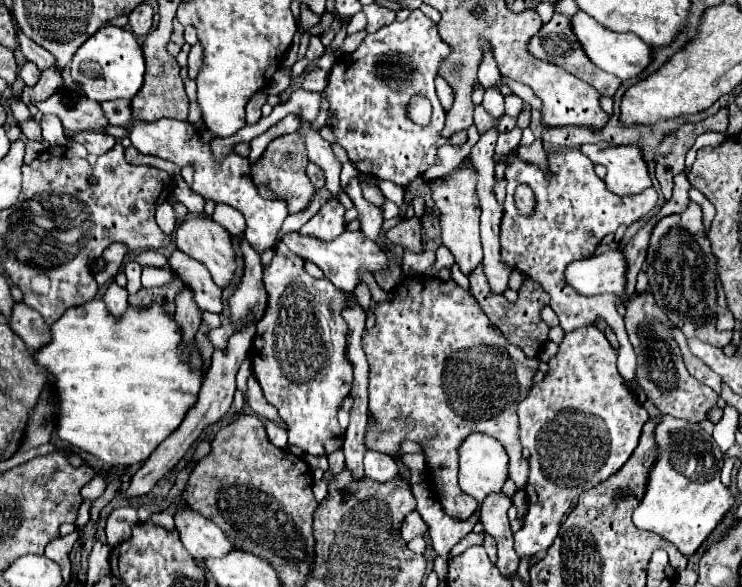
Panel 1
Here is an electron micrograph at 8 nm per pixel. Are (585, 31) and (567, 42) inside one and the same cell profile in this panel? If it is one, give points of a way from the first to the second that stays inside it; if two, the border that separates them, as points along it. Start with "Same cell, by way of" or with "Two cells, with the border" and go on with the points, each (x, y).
Two cells, with the border (571, 17), (574, 34), (580, 41), (588, 58), (600, 70), (613, 74), (623, 81)

